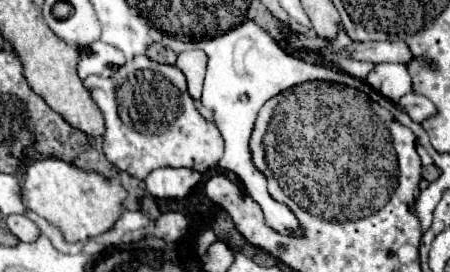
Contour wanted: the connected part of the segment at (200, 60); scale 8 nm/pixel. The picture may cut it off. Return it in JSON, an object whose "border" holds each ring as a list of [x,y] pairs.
{"border":[[[185,50],[185,52],[177,54],[175,64],[183,70],[183,74],[187,78],[191,98],[195,102],[199,102],[203,78],[205,78],[205,70],[207,70],[207,54],[203,50]]]}

